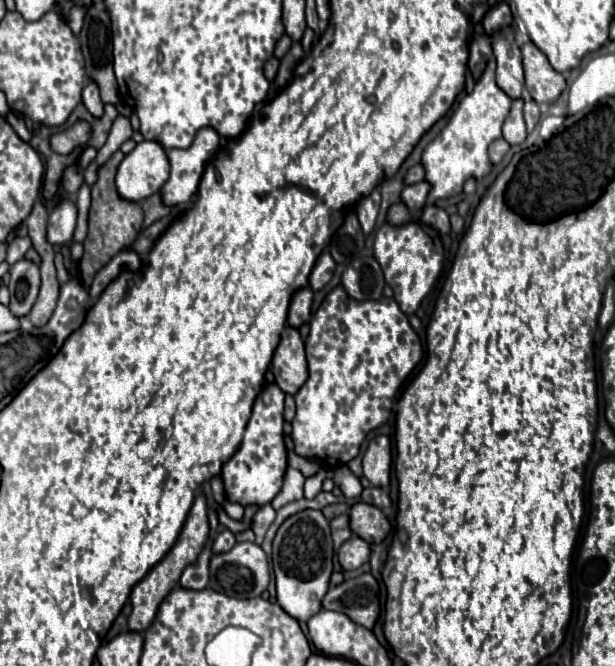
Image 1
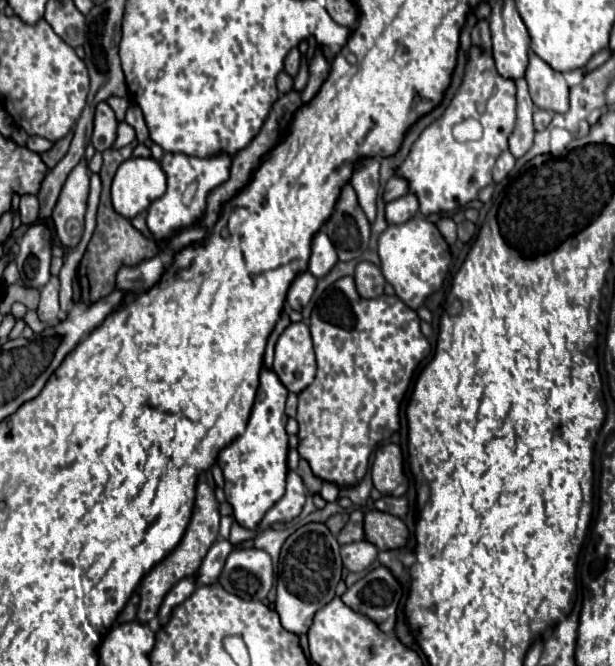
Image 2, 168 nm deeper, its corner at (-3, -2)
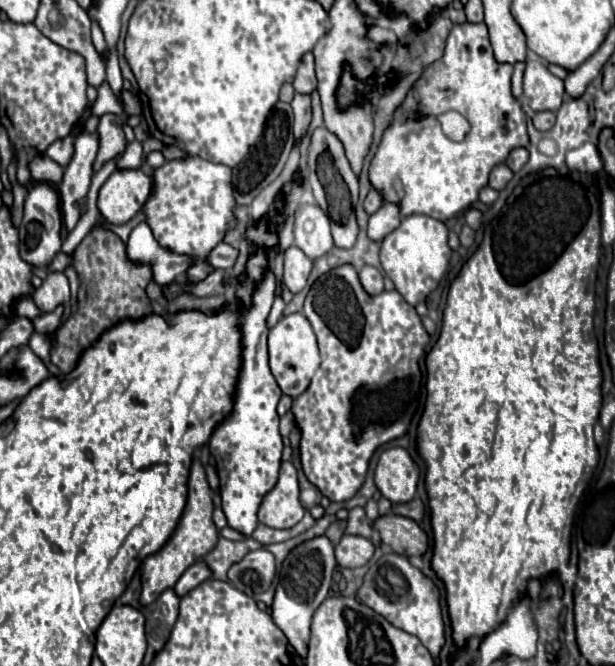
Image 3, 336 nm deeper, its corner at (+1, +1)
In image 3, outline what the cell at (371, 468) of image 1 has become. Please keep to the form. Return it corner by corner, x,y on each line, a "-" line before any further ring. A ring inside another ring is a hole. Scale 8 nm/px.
404,448
384,450
374,470
374,482
378,490
392,504
410,502
414,498
418,476
420,470

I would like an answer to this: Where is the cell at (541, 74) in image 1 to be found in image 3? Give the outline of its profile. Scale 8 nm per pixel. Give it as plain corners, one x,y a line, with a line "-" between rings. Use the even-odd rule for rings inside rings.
526,60
524,96
532,110
558,110
565,95
564,81
556,78
546,62

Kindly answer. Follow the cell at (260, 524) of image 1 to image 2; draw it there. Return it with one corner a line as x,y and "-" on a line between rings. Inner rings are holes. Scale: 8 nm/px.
288,471
284,497
274,507
270,507
270,511
264,515
262,523
258,525
258,531
264,531
274,523
292,521
294,517
298,517
302,513
304,501
306,501
306,487
304,487
300,475
296,471

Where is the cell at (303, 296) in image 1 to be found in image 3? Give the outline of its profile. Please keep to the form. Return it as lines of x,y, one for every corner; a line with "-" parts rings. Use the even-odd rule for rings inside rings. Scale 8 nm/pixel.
292,246
292,248
286,250
286,256
284,256
284,284
288,286
288,290
292,294
298,294
306,286
310,270
312,270
312,260
306,258
306,254
300,248

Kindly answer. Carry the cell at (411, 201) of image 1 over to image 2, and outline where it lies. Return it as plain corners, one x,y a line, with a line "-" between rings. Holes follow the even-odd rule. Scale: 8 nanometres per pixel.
406,193
400,199
394,199
386,205
386,221
390,225
406,223
416,213
418,213
418,199
414,199
414,195
410,195
410,193

